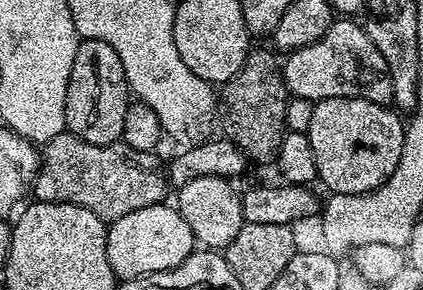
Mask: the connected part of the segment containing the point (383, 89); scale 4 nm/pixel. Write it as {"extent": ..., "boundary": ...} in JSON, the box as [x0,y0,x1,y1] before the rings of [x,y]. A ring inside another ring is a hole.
{"extent":[284,17,392,104],"boundary":[[[349,17],[338,18],[311,45],[284,56],[285,84],[290,96],[298,99],[330,99],[347,97],[372,103],[392,104],[391,73],[387,73],[387,61],[375,49],[371,37],[367,37],[360,22]]]}

